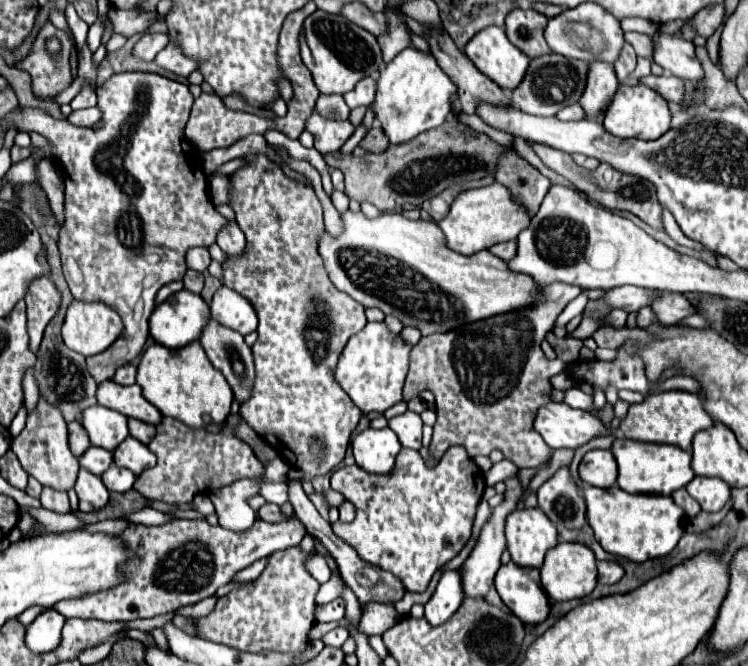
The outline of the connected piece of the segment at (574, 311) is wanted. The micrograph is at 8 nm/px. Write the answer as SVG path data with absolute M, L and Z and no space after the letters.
M582 292L580 296L576 296L576 298L562 310L562 314L556 318L556 324L554 324L554 326L564 326L564 324L568 324L568 320L572 320L574 316L580 316L580 314L584 312L584 308L586 308L586 302L588 302L586 292Z

